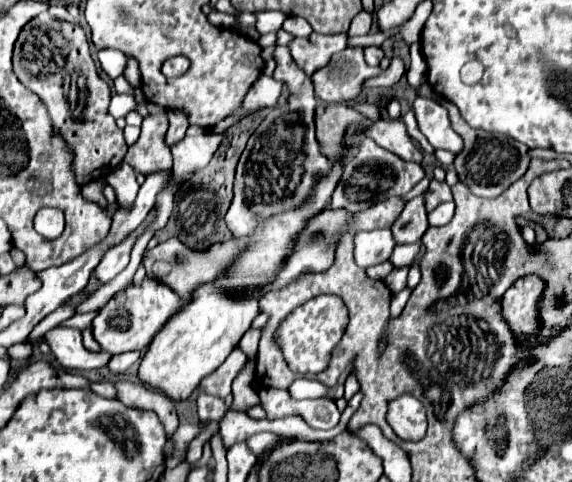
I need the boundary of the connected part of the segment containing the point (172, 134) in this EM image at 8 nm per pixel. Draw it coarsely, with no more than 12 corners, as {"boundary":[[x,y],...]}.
{"boundary":[[167,110],[167,144],[185,138],[189,128],[187,112]]}

